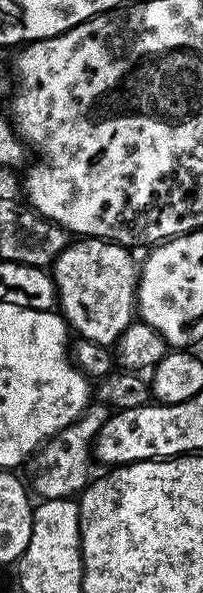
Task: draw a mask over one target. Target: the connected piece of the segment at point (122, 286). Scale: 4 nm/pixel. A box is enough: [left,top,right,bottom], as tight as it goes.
[50,238,138,346]

